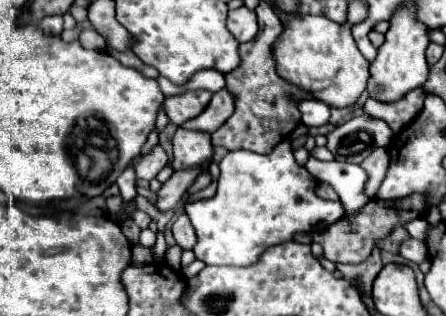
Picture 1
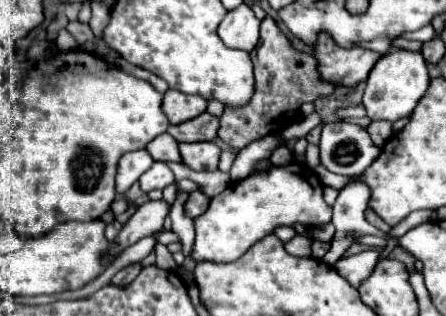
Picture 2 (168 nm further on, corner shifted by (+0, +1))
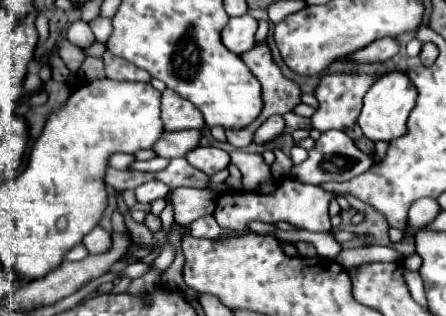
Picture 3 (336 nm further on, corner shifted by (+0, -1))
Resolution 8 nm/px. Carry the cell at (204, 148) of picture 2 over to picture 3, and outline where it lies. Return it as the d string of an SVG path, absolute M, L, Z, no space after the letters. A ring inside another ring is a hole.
M197 146L185 156L185 160L193 168L197 168L209 176L213 176L215 172L229 166L229 154L221 148L215 148L215 146Z

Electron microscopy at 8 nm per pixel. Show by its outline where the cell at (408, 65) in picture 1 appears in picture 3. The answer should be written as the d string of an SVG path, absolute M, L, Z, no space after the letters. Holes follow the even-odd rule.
M393 70L385 76L381 76L363 98L363 110L357 120L357 124L363 130L363 136L369 138L371 142L379 142L379 140L391 142L395 138L405 136L407 134L407 118L415 106L415 100L417 100L417 90L413 88L413 84L409 82L409 78L403 72Z

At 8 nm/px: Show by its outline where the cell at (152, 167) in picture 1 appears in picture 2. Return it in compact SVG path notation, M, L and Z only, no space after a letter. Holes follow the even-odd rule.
M153 162L153 166L145 174L141 174L141 178L139 178L143 192L149 192L153 188L163 190L167 184L173 184L173 182L175 182L175 176L165 162Z

